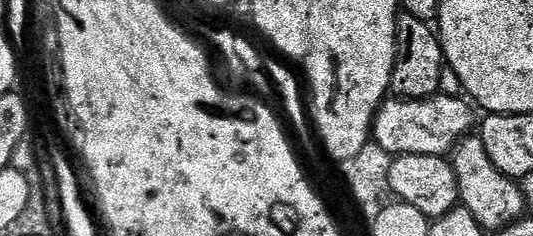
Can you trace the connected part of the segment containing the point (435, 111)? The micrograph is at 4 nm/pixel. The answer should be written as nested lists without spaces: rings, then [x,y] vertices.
[[[438,93],[433,98],[401,98],[395,96],[384,101],[375,114],[373,142],[380,145],[385,152],[392,156],[420,154],[421,156],[437,156],[441,158],[450,155],[455,147],[459,145],[460,140],[468,137],[476,129],[477,118],[475,122],[474,112],[476,113],[472,103],[466,97],[454,94]]]

